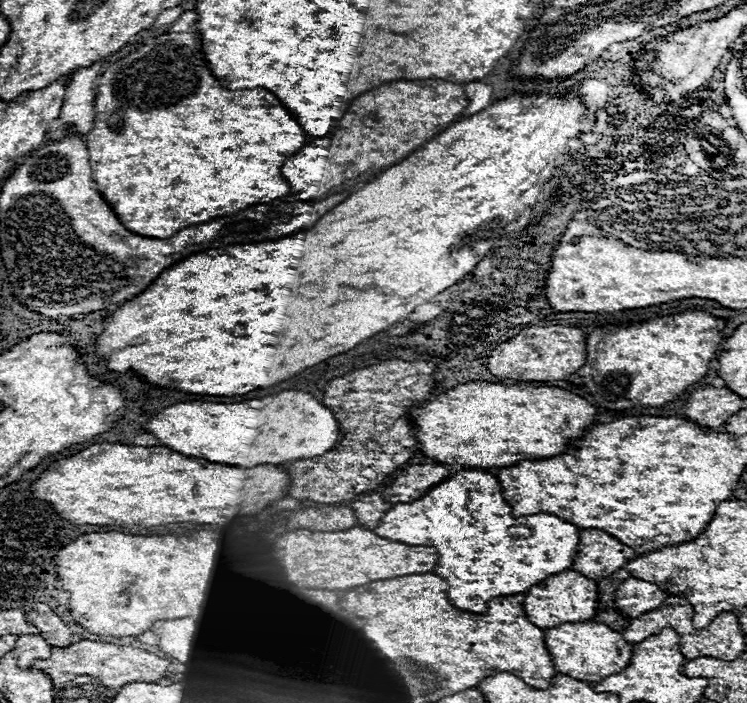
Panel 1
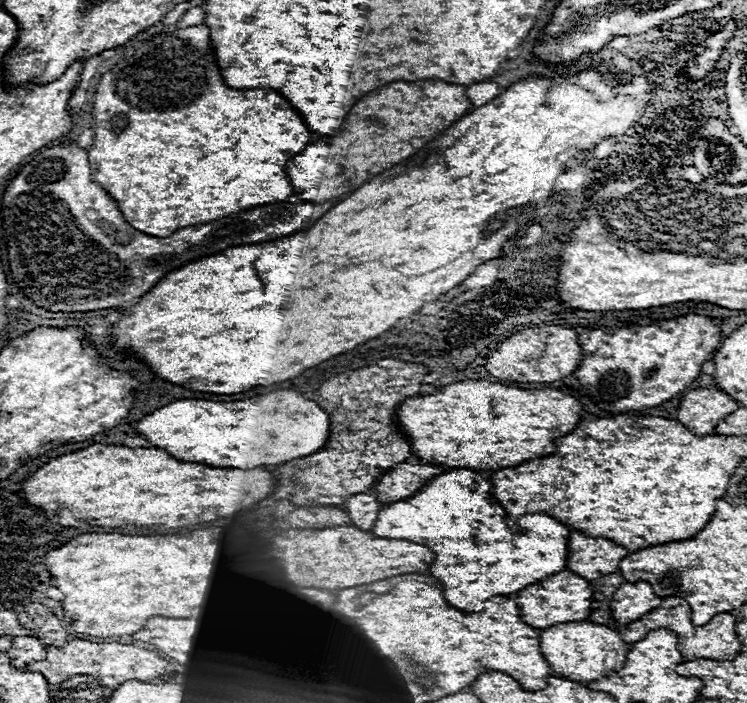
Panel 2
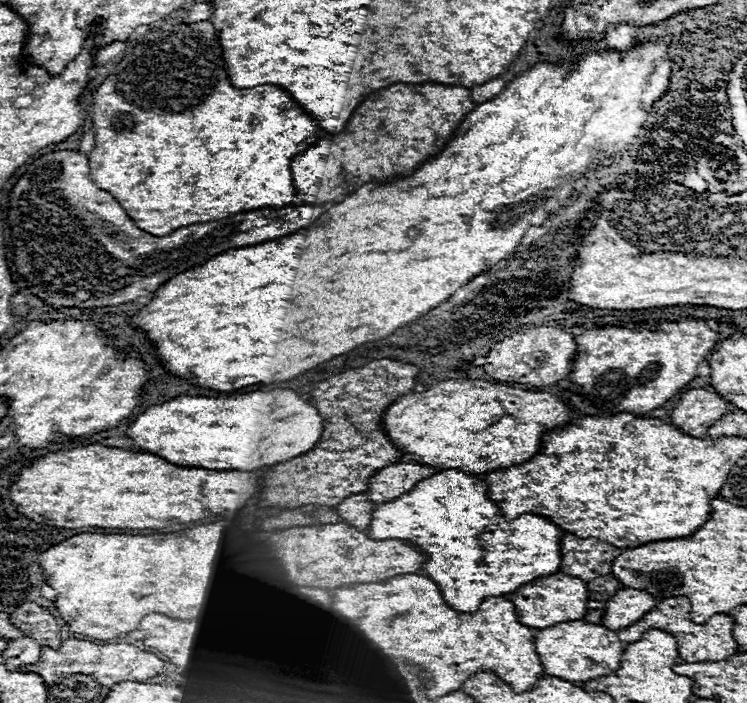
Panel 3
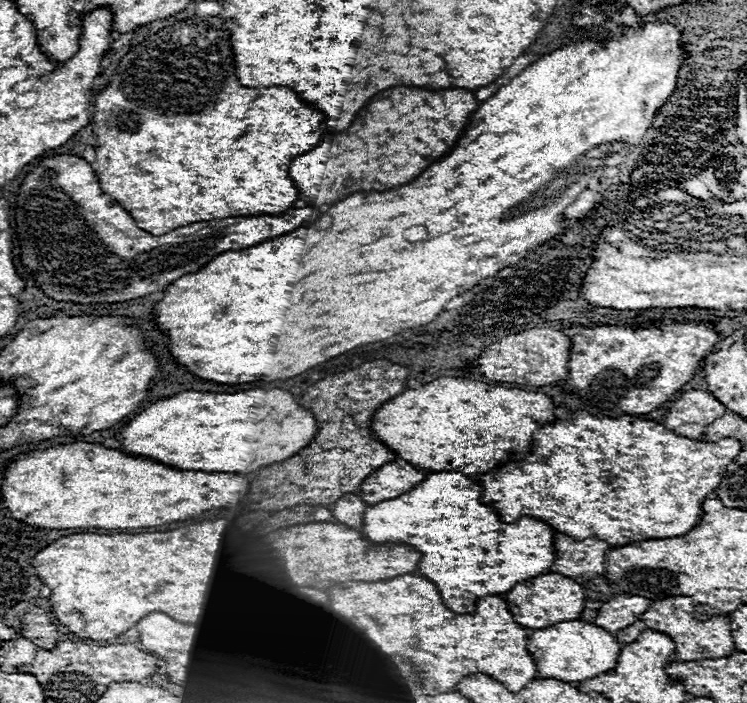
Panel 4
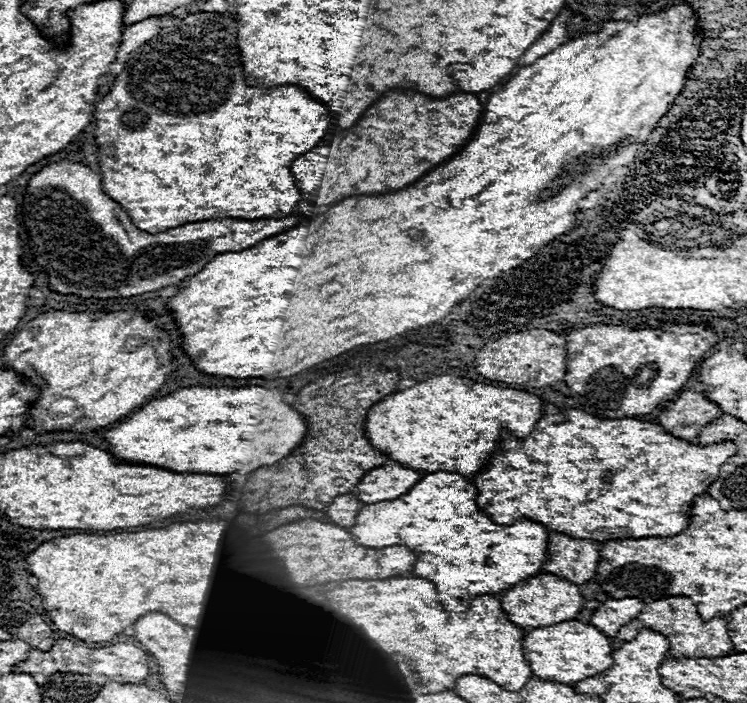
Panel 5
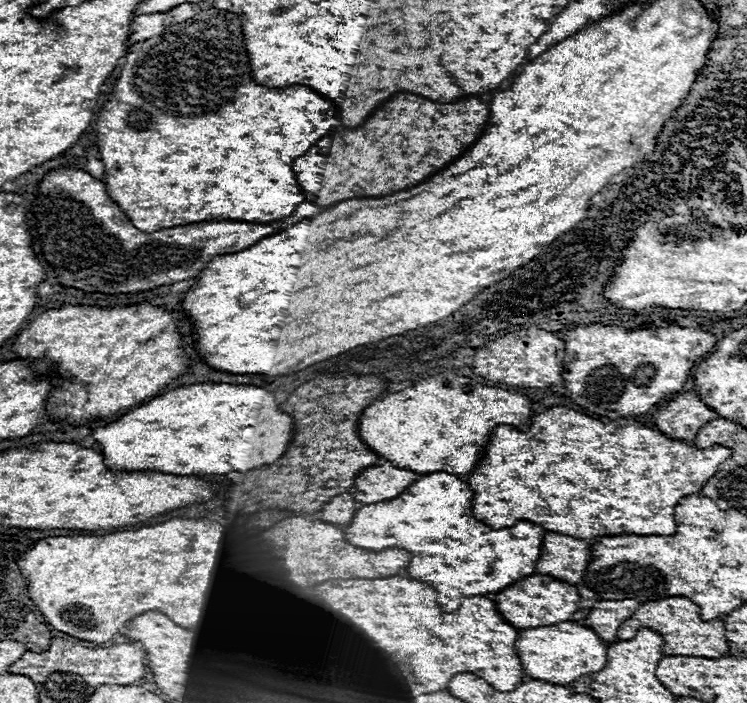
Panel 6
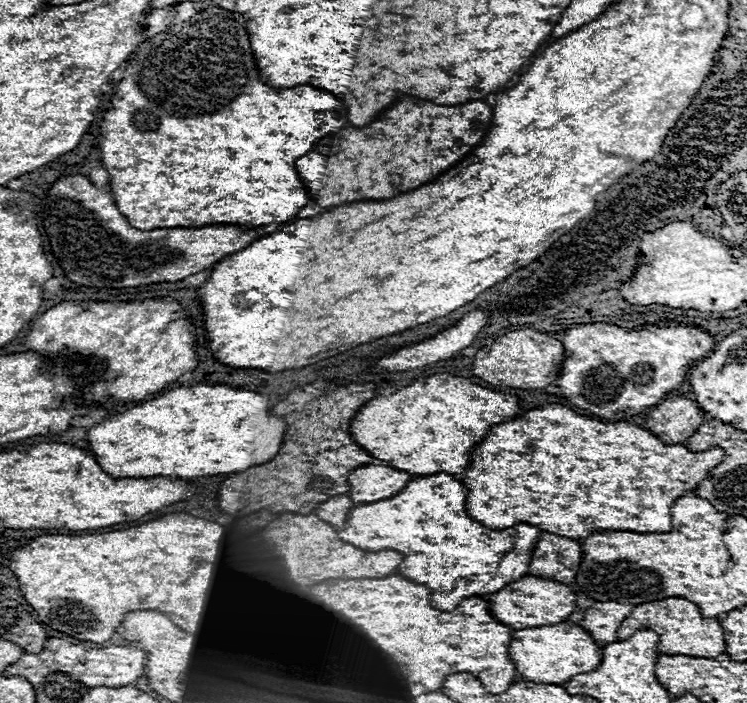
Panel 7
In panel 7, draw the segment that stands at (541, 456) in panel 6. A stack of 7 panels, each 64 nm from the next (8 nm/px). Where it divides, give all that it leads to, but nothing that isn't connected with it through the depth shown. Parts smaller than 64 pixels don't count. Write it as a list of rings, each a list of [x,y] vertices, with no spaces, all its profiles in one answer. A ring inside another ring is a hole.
[[[548,404],[528,410],[512,422],[494,424],[480,446],[476,446],[474,460],[462,476],[462,482],[470,490],[466,510],[486,528],[504,530],[526,522],[544,532],[576,540],[604,530],[628,530],[638,534],[670,532],[672,504],[686,492],[694,492],[724,456],[726,452],[722,452],[722,448],[690,452],[684,444],[664,444],[658,436],[634,422],[604,424],[596,418],[580,416],[566,406]],[[586,442],[592,442],[588,454]]]

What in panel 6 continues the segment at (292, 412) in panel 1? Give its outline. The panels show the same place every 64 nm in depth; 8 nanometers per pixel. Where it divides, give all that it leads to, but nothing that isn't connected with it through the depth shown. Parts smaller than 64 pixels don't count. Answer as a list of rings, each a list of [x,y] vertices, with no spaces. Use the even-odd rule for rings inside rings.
[[[192,384],[192,386],[182,386],[182,388],[176,388],[172,392],[166,392],[138,408],[132,408],[128,414],[120,416],[118,420],[102,426],[102,428],[96,428],[94,430],[94,440],[102,446],[102,454],[104,454],[104,460],[106,460],[106,466],[112,468],[112,470],[134,470],[134,472],[166,472],[166,474],[182,474],[182,476],[204,476],[204,474],[228,474],[228,472],[248,472],[252,468],[258,468],[258,466],[264,466],[264,464],[272,464],[276,462],[290,446],[292,442],[292,436],[294,436],[294,420],[292,416],[288,416],[286,412],[282,412],[276,404],[276,398],[272,392],[264,390],[264,388],[256,388],[256,386],[232,386],[232,384]]]

